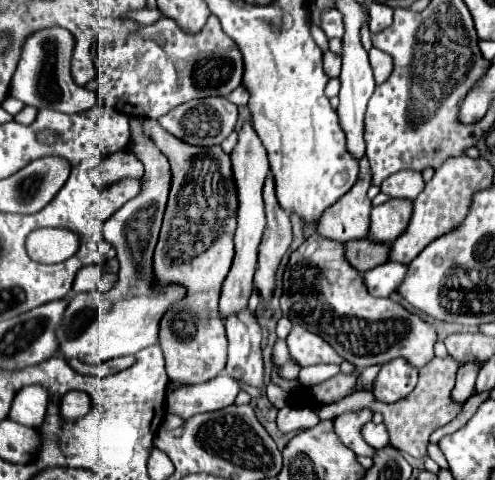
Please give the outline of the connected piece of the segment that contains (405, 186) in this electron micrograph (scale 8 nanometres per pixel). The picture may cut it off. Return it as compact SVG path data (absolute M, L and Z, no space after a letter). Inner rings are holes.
M397 171L385 183L381 183L381 193L389 197L401 197L401 199L415 199L423 191L425 183L421 179L421 173L417 171Z

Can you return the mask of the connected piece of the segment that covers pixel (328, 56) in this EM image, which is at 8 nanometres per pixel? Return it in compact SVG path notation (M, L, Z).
M327 51L323 55L323 65L325 65L325 73L329 77L339 77L339 71L341 71L341 57L333 51Z

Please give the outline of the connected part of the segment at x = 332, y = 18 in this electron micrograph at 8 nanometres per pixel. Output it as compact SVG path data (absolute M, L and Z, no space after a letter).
M325 9L321 13L321 29L325 31L325 35L331 37L341 37L343 35L343 21L341 21L341 13L337 9Z

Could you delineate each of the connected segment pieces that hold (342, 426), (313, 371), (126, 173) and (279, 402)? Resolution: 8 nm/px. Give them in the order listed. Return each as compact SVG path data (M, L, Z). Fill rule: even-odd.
M367 409L357 411L357 413L347 413L341 415L335 423L335 431L337 435L343 439L343 443L355 453L355 455L367 455L373 457L375 455L375 447L369 447L369 443L365 443L361 439L361 427L371 419L371 413Z
M315 365L315 367L303 367L299 373L299 379L311 387L311 385L323 383L325 379L331 379L337 373L339 373L339 365Z
M117 151L111 153L107 157L101 159L97 166L97 176L95 179L95 187L104 189L117 179L123 177L141 177L143 175L143 163L137 159L137 155L133 155L133 151Z
M269 383L267 385L267 399L273 403L273 407L277 407L277 409L281 409L281 407L285 407L289 401L287 401L287 395L277 387L277 385L273 385L273 383Z

